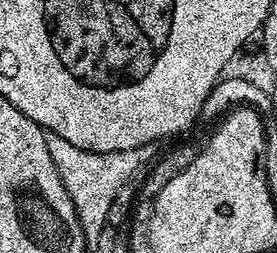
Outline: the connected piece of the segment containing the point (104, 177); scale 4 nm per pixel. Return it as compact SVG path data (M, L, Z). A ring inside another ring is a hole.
M57 133L47 134L46 147L50 147L50 159L54 159L54 167L58 167L58 175L62 175L62 183L74 203L85 234L88 235L103 231L116 196L123 191L124 184L139 171L140 164L147 159L149 152L147 148L143 148L95 153L82 147L74 147L74 143L66 143L66 139L62 139L62 135Z

